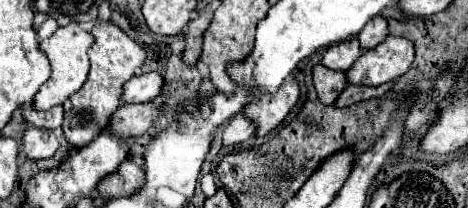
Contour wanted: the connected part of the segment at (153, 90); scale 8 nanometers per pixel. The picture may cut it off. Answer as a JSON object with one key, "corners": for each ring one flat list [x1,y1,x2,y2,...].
{"corners":[[145,73,133,77,129,83,125,83,125,97,127,103,147,103,161,95,165,87,165,77,159,73]]}

